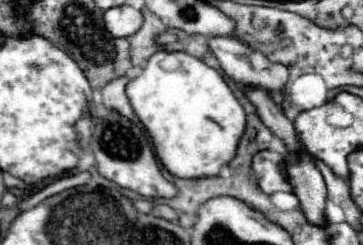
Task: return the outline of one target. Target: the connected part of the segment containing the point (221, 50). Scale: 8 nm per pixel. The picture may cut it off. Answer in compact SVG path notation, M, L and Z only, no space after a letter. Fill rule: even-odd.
M211 36L203 42L217 56L221 68L241 86L257 86L267 92L283 90L287 82L287 68L269 62L261 52L247 48L231 36Z

